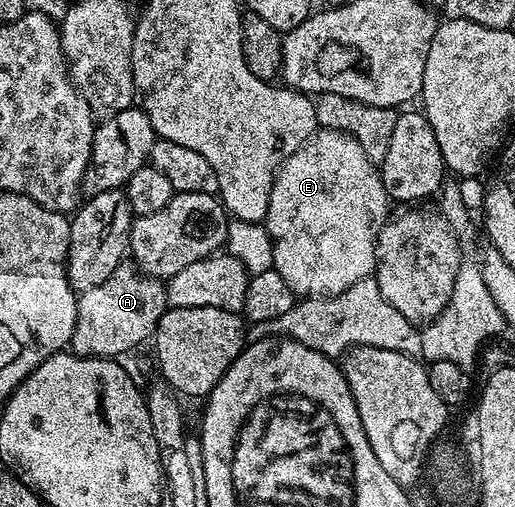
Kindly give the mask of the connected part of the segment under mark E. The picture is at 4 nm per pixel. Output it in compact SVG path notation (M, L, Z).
M319 128L282 165L264 222L272 239L274 270L299 298L334 297L375 272L377 239L388 220L388 198L379 166L347 133Z

